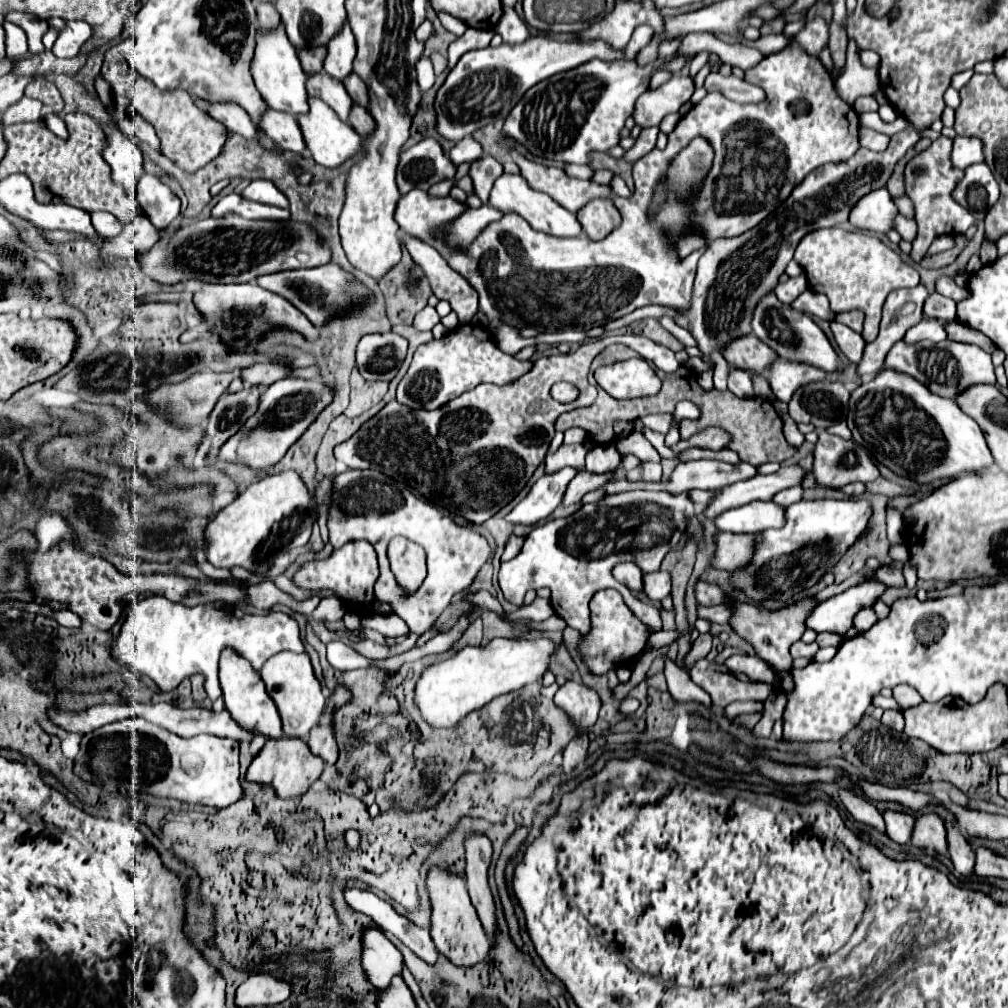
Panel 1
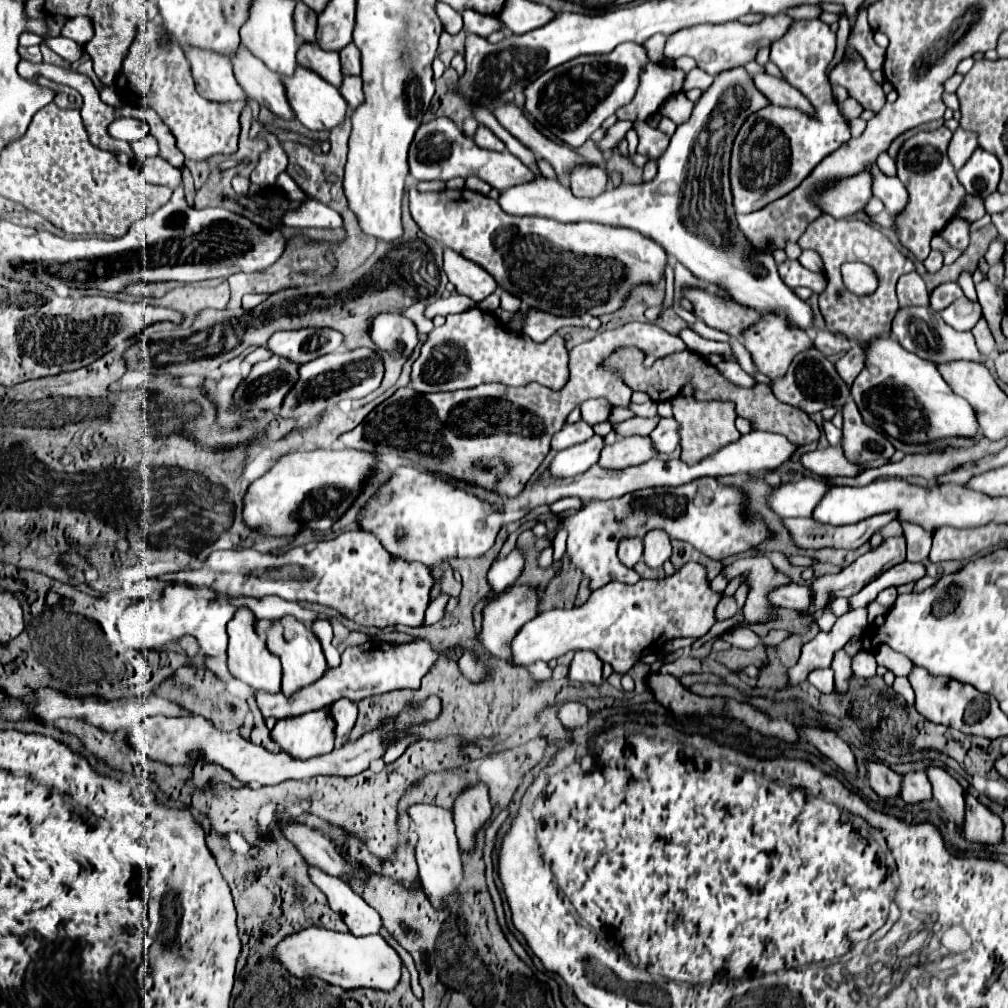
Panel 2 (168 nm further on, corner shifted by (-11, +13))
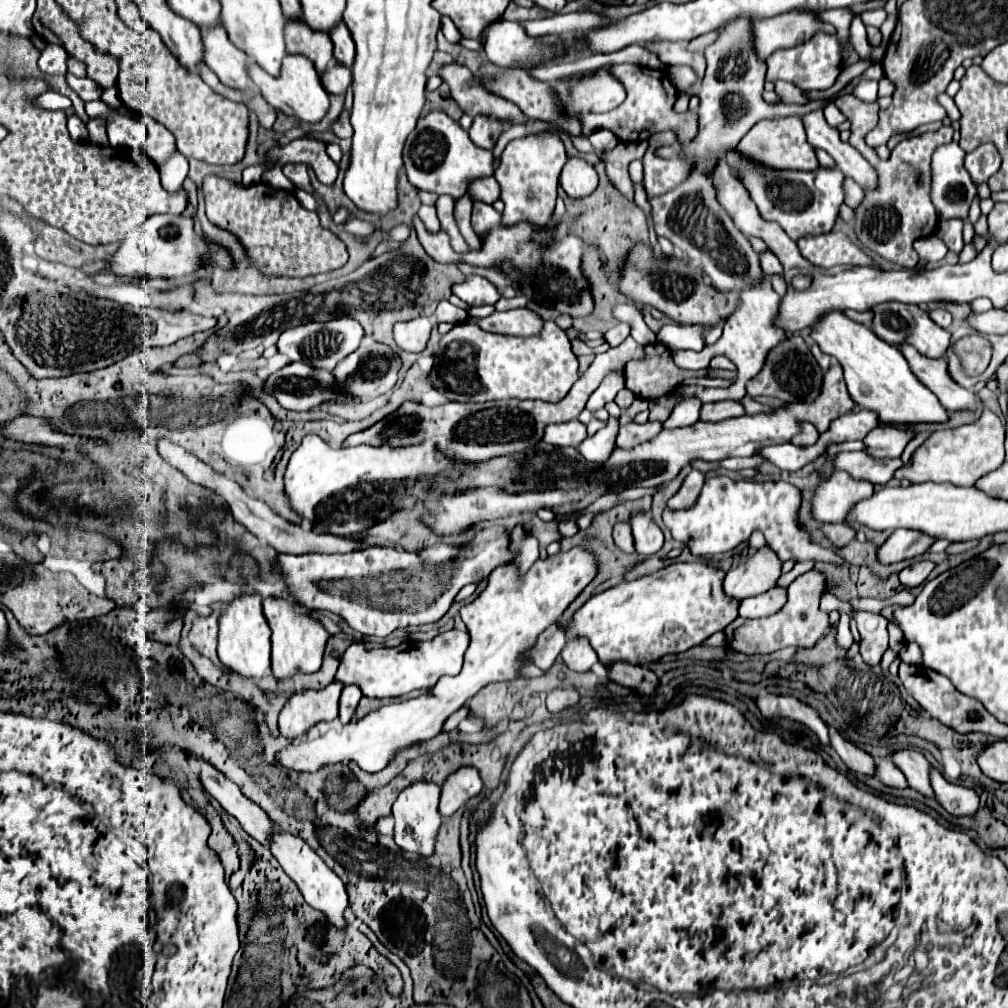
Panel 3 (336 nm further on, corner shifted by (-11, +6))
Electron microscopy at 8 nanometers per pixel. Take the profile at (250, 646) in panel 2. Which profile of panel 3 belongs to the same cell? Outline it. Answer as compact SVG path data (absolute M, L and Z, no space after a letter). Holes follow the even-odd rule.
M244 593L244 595L238 595L232 601L228 601L218 617L218 627L220 627L220 631L218 631L218 657L224 667L228 667L240 675L246 675L246 677L264 677L270 671L270 627L264 619L262 597L258 593Z

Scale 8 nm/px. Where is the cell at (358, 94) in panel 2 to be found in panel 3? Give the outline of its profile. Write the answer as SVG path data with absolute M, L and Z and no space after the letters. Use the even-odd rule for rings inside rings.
M330 63L320 73L320 81L328 93L342 95L346 93L346 87L352 83L352 75L350 75L350 69L344 67L342 63Z

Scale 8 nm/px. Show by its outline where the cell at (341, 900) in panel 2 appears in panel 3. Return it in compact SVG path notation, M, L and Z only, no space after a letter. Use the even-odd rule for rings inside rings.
M274 827L272 835L270 835L270 851L278 859L282 869L288 873L288 877L298 885L304 901L310 907L322 911L328 917L328 921L332 925L336 925L338 929L348 925L342 915L342 911L348 907L348 895L346 895L344 883L336 877L336 873L332 873L330 867L326 867L326 863L308 847L308 843L304 843L304 839L296 837L280 827Z

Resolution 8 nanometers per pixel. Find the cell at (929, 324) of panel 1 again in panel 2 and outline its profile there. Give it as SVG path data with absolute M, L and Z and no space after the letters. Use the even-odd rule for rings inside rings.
M962 296L948 308L938 310L936 314L956 330L972 330L974 324L978 322L982 310L980 310L978 302L970 302L966 296Z

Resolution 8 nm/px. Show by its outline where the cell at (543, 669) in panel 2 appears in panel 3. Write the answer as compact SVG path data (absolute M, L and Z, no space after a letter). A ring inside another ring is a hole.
M572 547L570 551L538 559L526 573L520 573L514 563L498 567L488 575L486 589L472 603L460 607L460 617L468 627L470 645L464 653L462 671L456 677L440 677L428 693L416 699L392 701L348 725L318 723L300 743L282 749L276 755L276 761L296 771L316 771L328 763L348 761L356 761L360 769L370 773L380 771L396 751L438 735L444 721L482 687L494 681L518 679L520 675L516 671L530 665L518 663L520 653L534 645L536 635L544 631L544 627L560 619L566 607L596 575L598 559L584 547Z

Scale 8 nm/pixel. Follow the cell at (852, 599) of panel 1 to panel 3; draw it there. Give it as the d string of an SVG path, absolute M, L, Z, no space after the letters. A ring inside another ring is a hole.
M918 561L914 565L908 565L900 571L900 583L904 587L918 587L926 581L926 577L930 575L932 569L934 569L932 561Z

